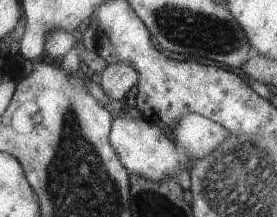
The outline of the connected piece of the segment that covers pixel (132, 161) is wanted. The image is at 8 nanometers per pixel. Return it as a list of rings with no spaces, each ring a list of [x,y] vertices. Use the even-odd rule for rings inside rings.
[[[122,113],[113,119],[112,134],[108,139],[112,141],[113,149],[130,173],[147,177],[151,181],[159,181],[163,177],[174,178],[179,169],[188,173],[190,162],[209,154],[226,136],[228,132],[219,124],[195,113],[185,115],[177,128],[169,131],[163,131],[141,117],[133,119]],[[165,132],[171,132],[172,135],[167,136]]]

